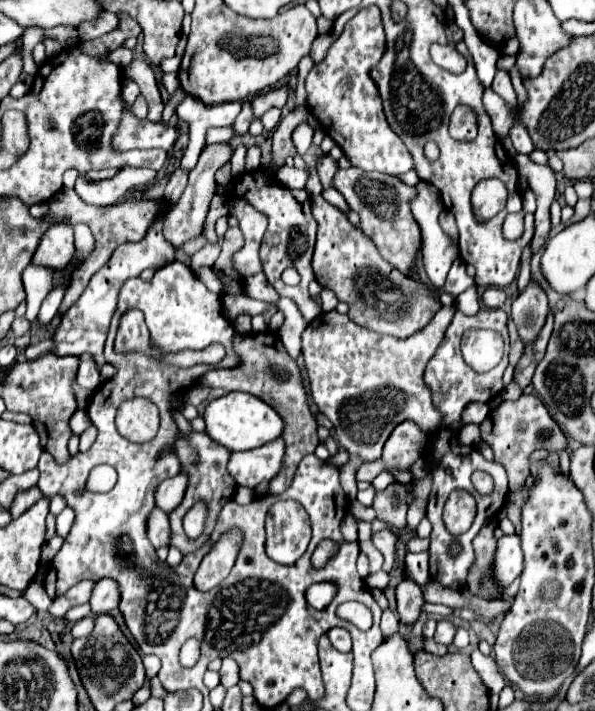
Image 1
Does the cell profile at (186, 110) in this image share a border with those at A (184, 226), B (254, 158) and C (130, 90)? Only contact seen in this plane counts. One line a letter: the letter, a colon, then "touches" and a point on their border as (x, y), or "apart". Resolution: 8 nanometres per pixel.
A: touches (197, 159)
B: apart
C: apart

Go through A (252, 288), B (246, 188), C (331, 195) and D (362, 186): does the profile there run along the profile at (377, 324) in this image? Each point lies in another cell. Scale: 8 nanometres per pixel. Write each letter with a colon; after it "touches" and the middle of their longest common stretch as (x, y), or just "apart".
A: apart
B: touches (315, 237)
C: touches (333, 205)
D: touches (380, 254)

